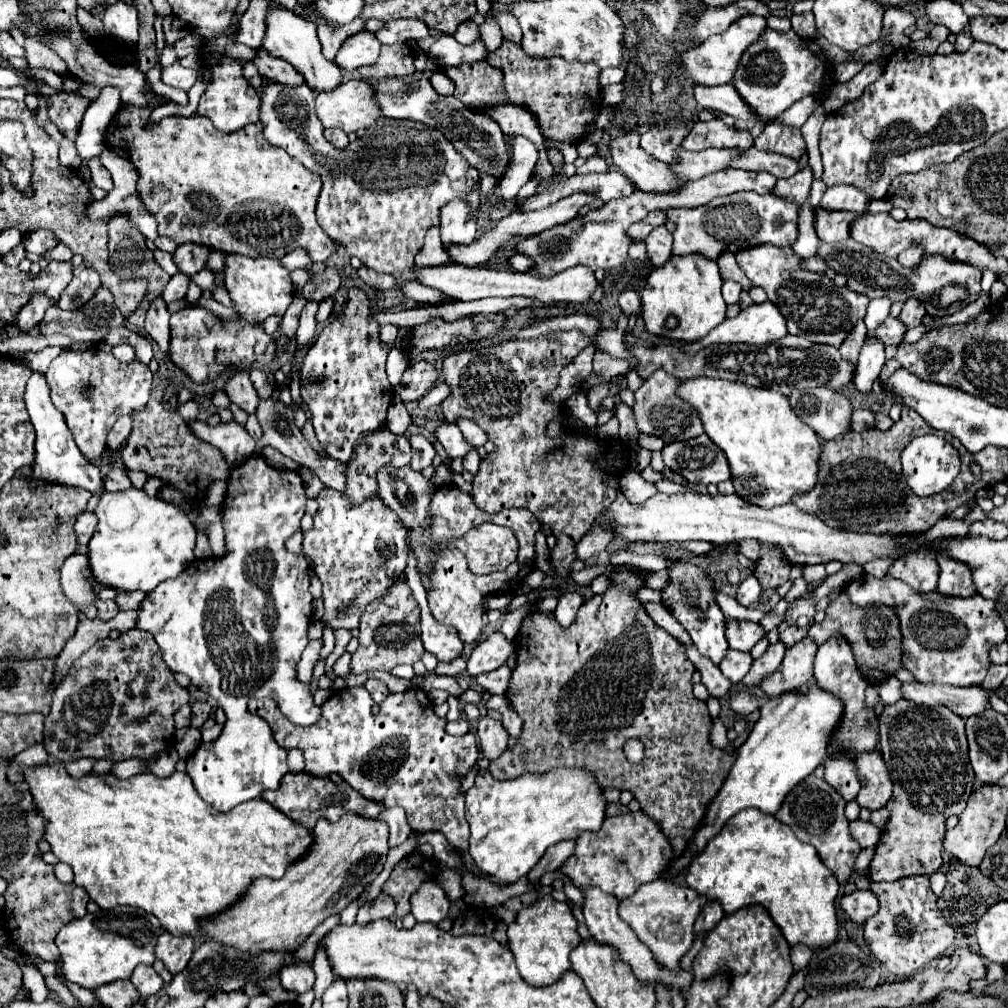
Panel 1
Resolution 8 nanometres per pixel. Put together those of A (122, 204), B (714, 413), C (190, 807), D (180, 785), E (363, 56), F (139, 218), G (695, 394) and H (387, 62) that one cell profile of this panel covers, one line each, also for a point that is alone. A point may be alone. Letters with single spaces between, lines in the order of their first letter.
A F
B G
C D
E
H

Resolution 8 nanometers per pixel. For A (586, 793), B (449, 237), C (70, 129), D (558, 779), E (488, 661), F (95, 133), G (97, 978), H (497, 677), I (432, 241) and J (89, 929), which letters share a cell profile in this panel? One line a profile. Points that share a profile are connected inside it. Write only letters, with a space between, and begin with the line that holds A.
A D
B
C
E
F
G J
H
I

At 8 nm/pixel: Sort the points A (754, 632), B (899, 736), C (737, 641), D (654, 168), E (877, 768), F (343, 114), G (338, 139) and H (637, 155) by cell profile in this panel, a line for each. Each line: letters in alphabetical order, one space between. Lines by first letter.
A C
B
D H
E
F
G

